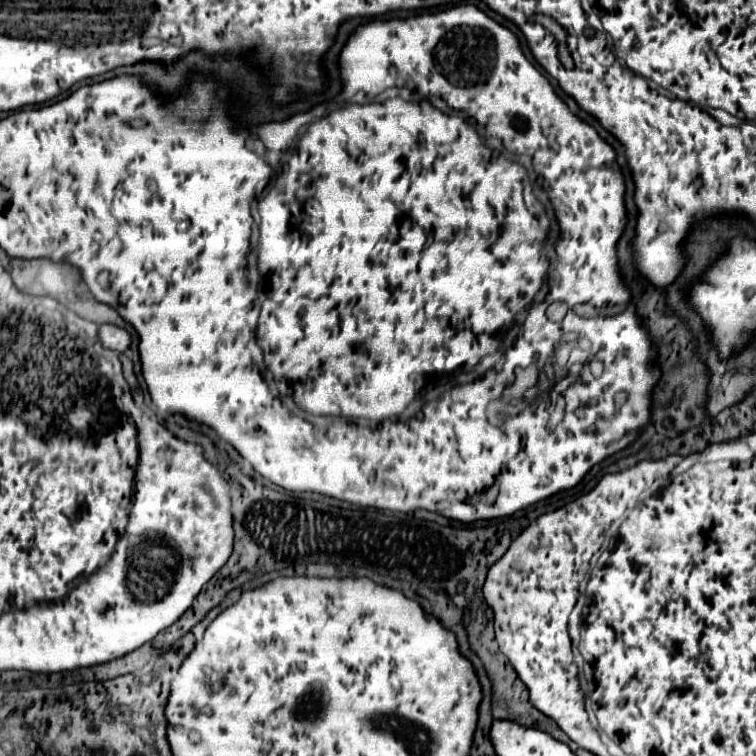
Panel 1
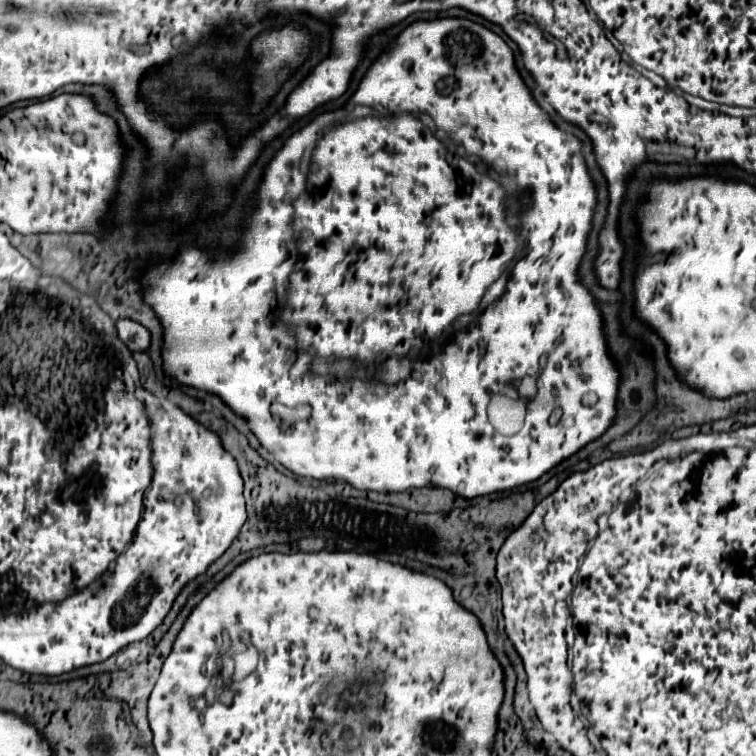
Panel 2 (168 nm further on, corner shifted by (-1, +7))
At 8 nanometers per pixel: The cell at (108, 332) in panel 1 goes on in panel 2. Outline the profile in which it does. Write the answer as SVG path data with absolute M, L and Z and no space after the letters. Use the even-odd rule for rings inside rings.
M118 320L116 328L118 328L120 340L132 352L144 352L144 350L148 350L148 346L150 346L150 332L142 324L138 324L134 320Z

